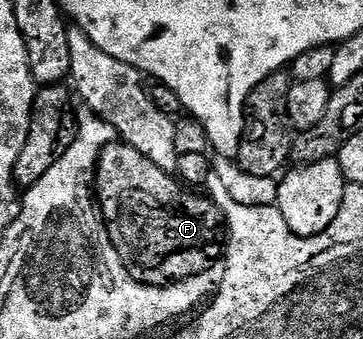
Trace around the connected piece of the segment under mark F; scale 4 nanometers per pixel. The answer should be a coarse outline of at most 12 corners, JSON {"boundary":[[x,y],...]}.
{"boundary":[[112,144],[93,190],[131,277],[165,286],[225,254],[218,205]]}

